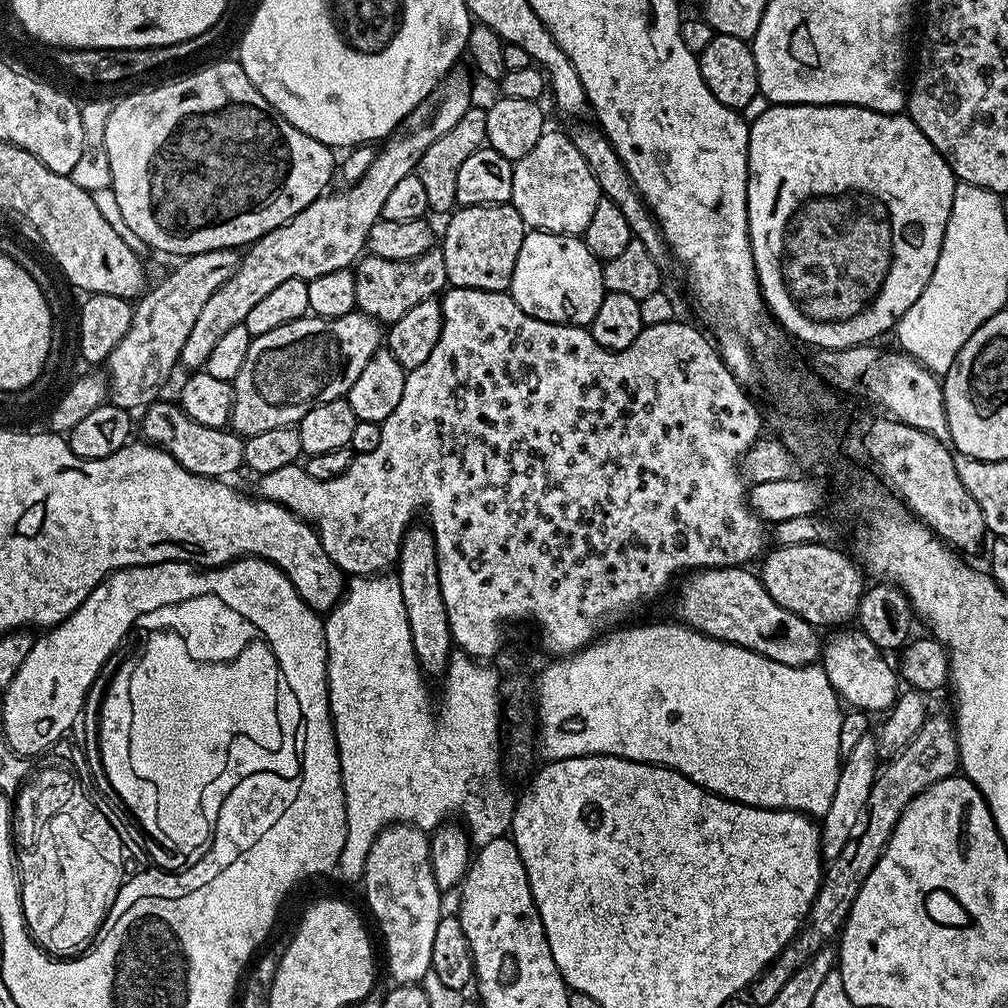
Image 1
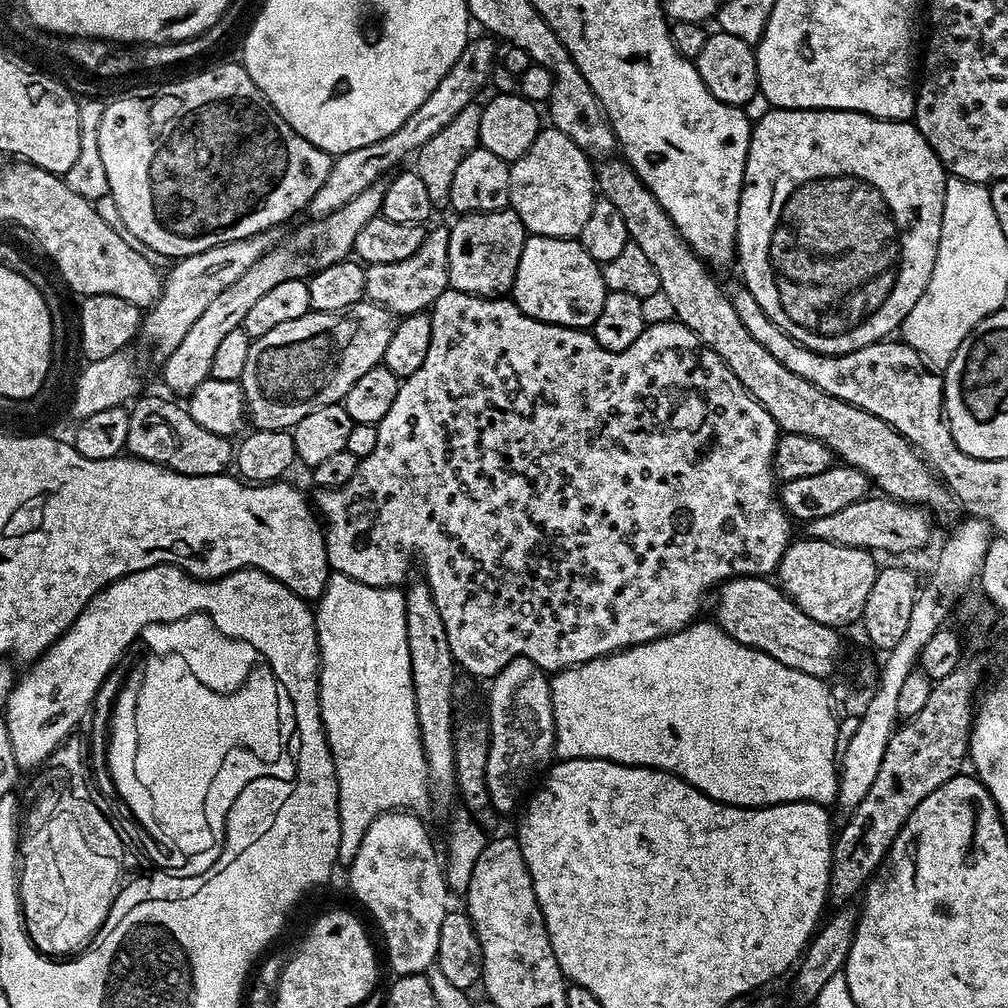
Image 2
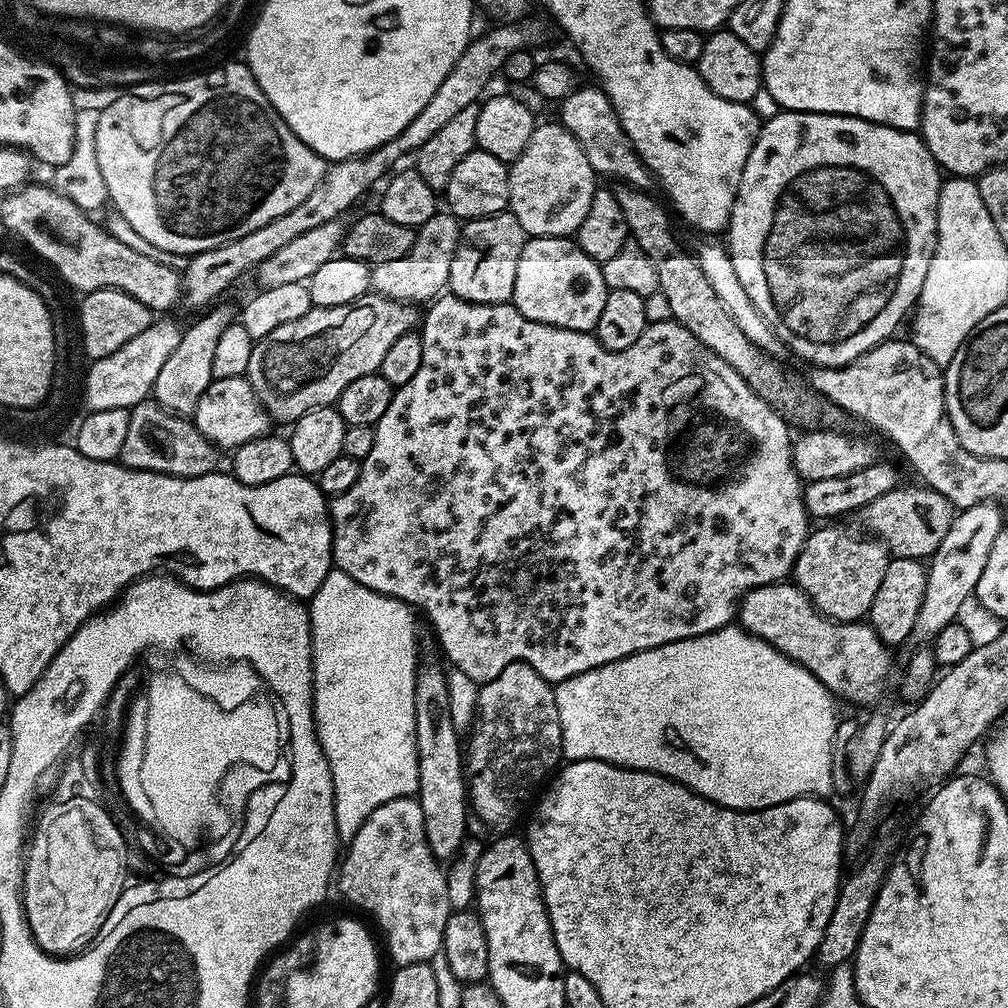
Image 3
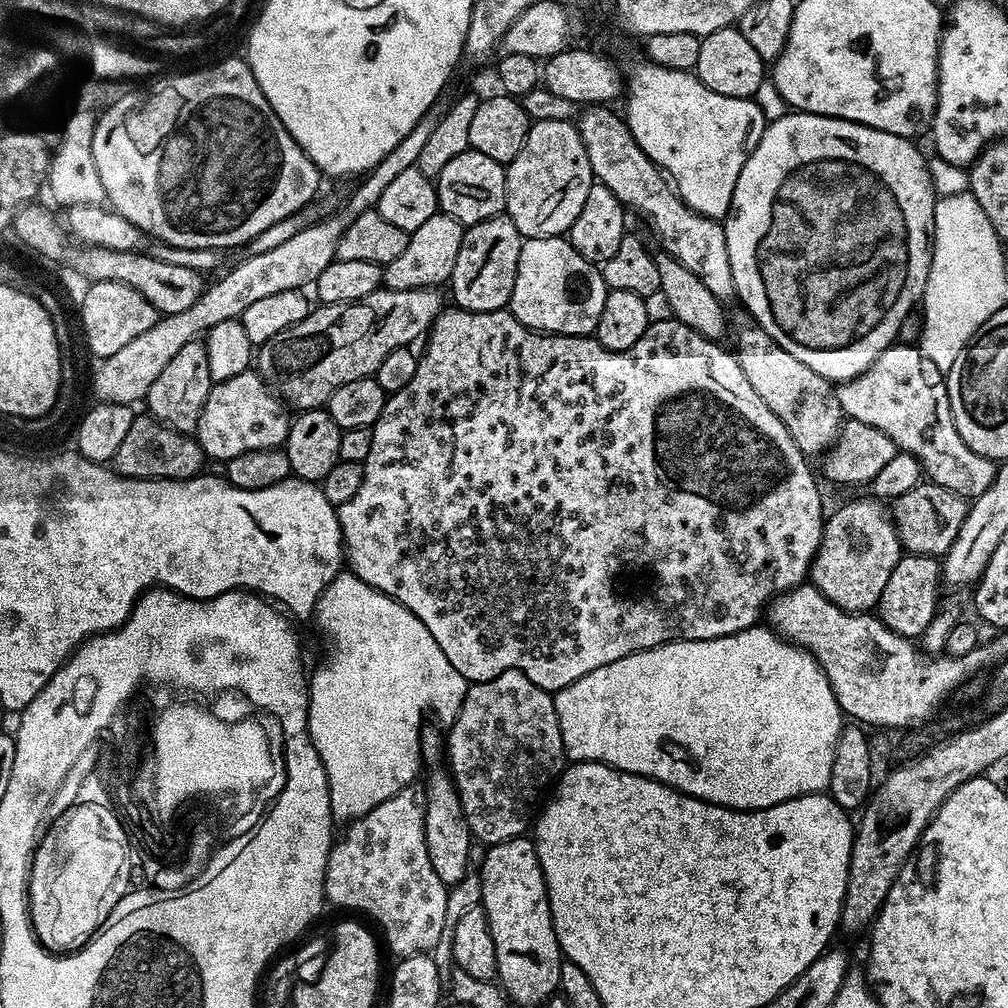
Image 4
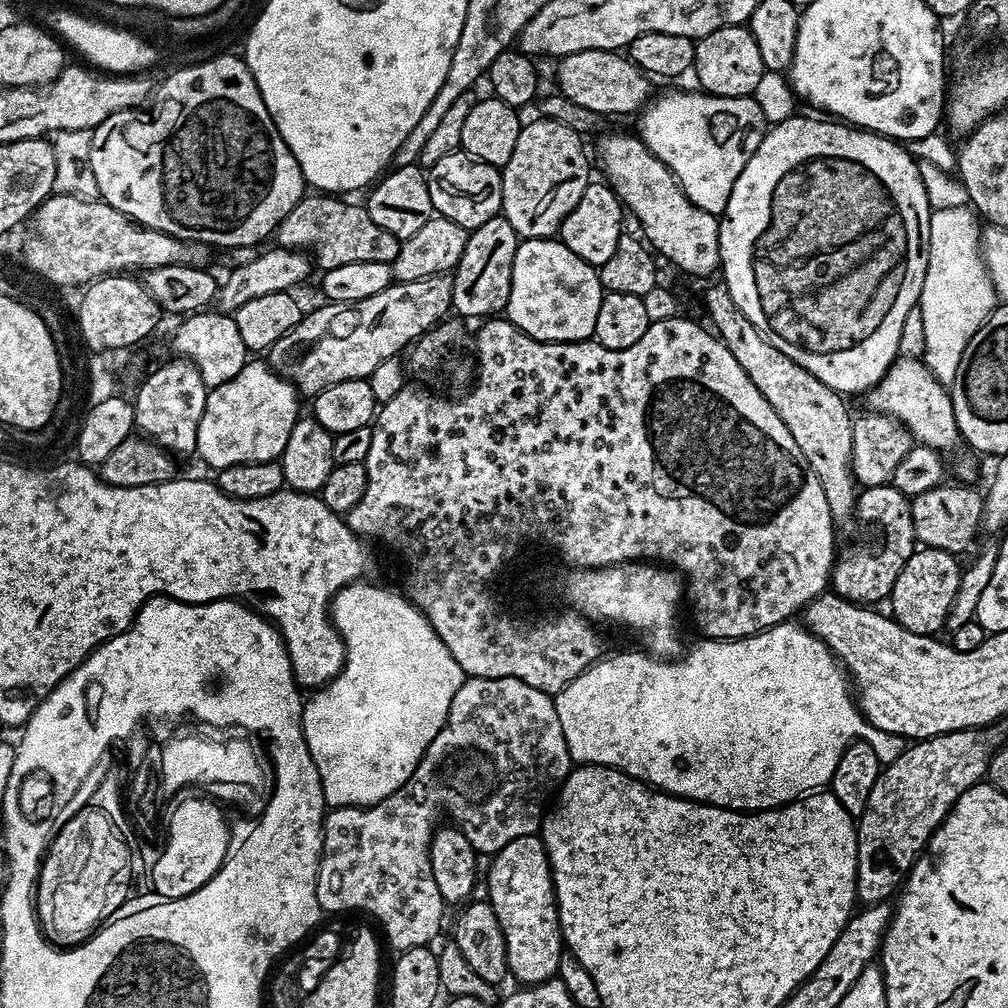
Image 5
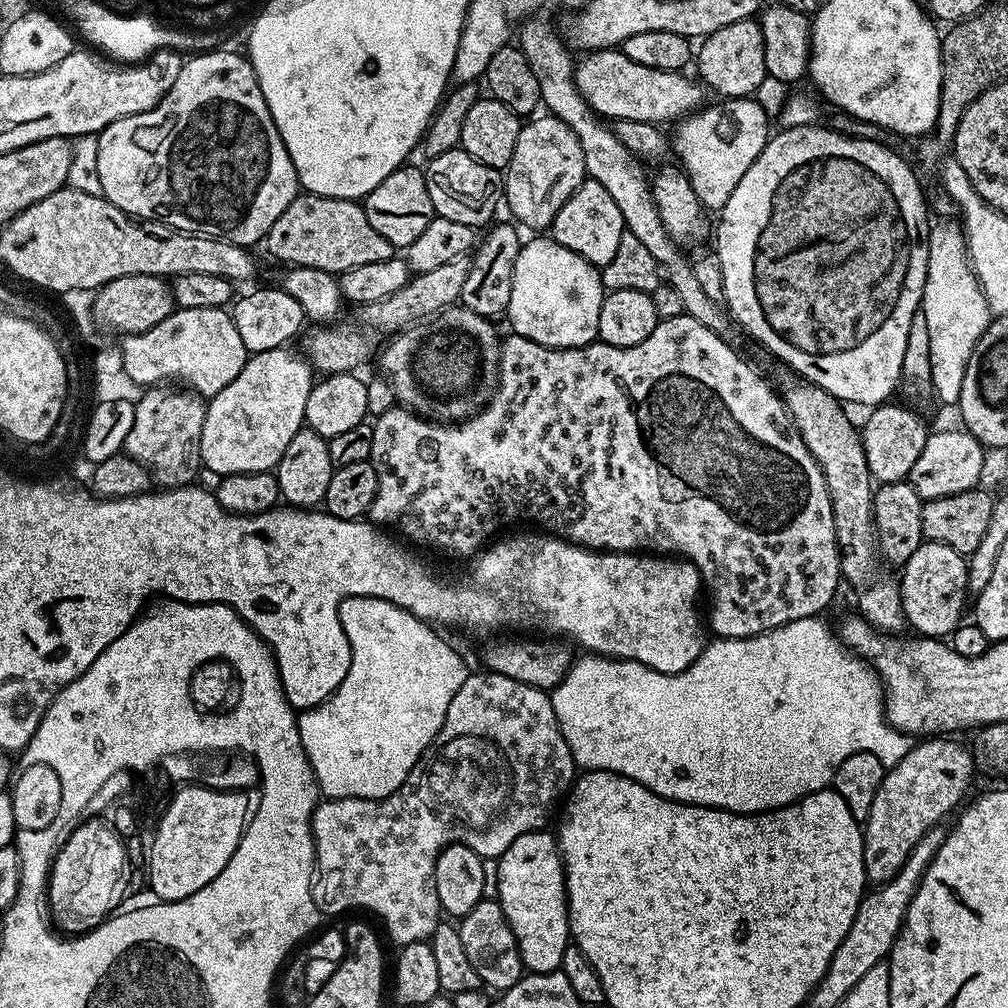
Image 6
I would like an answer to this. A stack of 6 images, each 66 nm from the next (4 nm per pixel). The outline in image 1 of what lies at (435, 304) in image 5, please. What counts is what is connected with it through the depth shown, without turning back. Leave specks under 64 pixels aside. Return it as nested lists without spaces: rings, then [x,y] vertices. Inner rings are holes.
[[[359,310],[342,318],[329,320],[309,314],[294,322],[286,322],[286,326],[278,326],[278,330],[270,330],[270,334],[253,336],[250,350],[246,350],[246,362],[242,362],[242,370],[238,370],[236,379],[231,381],[231,431],[247,438],[262,434],[262,430],[299,425],[300,419],[310,410],[314,410],[316,404],[347,397],[354,382],[358,382],[358,374],[366,370],[366,362],[370,362],[370,358],[374,358],[374,354],[381,351],[381,348],[380,321]]]

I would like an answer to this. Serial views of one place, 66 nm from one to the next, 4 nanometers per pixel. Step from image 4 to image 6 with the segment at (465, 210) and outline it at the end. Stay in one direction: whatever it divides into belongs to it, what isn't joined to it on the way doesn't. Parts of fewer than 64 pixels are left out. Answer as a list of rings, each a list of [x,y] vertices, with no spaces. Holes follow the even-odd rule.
[[[457,146],[455,148],[451,148],[446,154],[438,154],[437,156],[431,157],[427,161],[426,171],[424,173],[424,177],[426,178],[426,186],[430,190],[430,202],[434,206],[434,210],[436,211],[436,216],[441,216],[442,218],[446,218],[450,222],[462,222],[466,226],[470,226],[474,229],[479,229],[481,227],[480,224],[484,224],[488,219],[491,218],[492,215],[496,212],[496,207],[501,207],[502,204],[502,193],[504,190],[504,177],[502,175],[501,169],[491,168],[490,166],[486,166],[482,162],[478,162],[475,158],[473,158],[470,154],[466,154],[464,149]]]

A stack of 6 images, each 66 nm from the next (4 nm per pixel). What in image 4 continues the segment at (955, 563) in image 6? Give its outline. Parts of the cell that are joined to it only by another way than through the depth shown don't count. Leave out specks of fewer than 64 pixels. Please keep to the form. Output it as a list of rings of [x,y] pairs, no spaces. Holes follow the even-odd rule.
[[[922,554],[901,555],[898,566],[894,566],[890,579],[886,582],[886,590],[882,590],[882,598],[878,605],[878,615],[884,625],[894,634],[918,638],[930,626],[942,604],[942,564],[937,557]]]

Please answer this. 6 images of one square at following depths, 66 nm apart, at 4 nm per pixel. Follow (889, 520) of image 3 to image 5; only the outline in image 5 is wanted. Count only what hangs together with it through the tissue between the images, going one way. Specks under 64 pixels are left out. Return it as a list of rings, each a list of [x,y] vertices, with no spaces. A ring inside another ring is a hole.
[[[942,482],[937,488],[926,490],[926,494],[911,497],[912,517],[917,545],[937,548],[953,554],[967,550],[972,539],[982,528],[984,518],[984,496],[979,487],[959,482]]]

